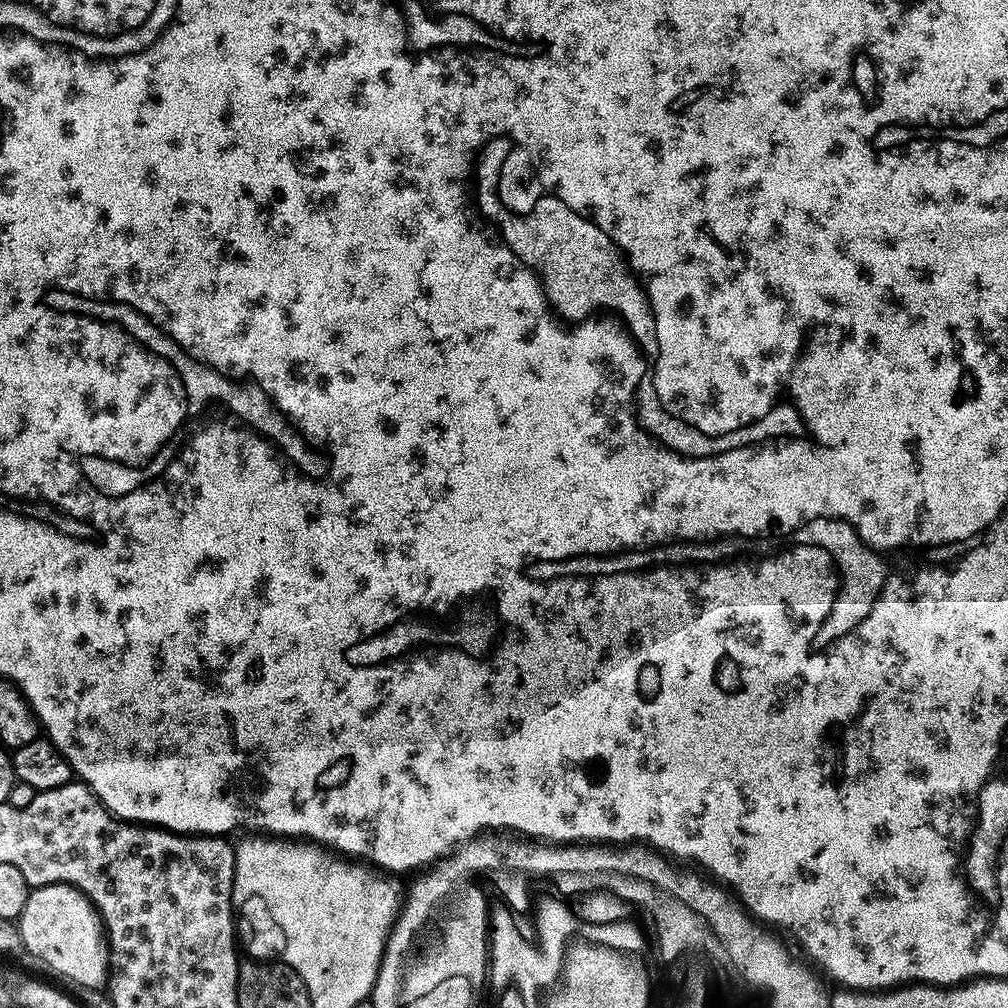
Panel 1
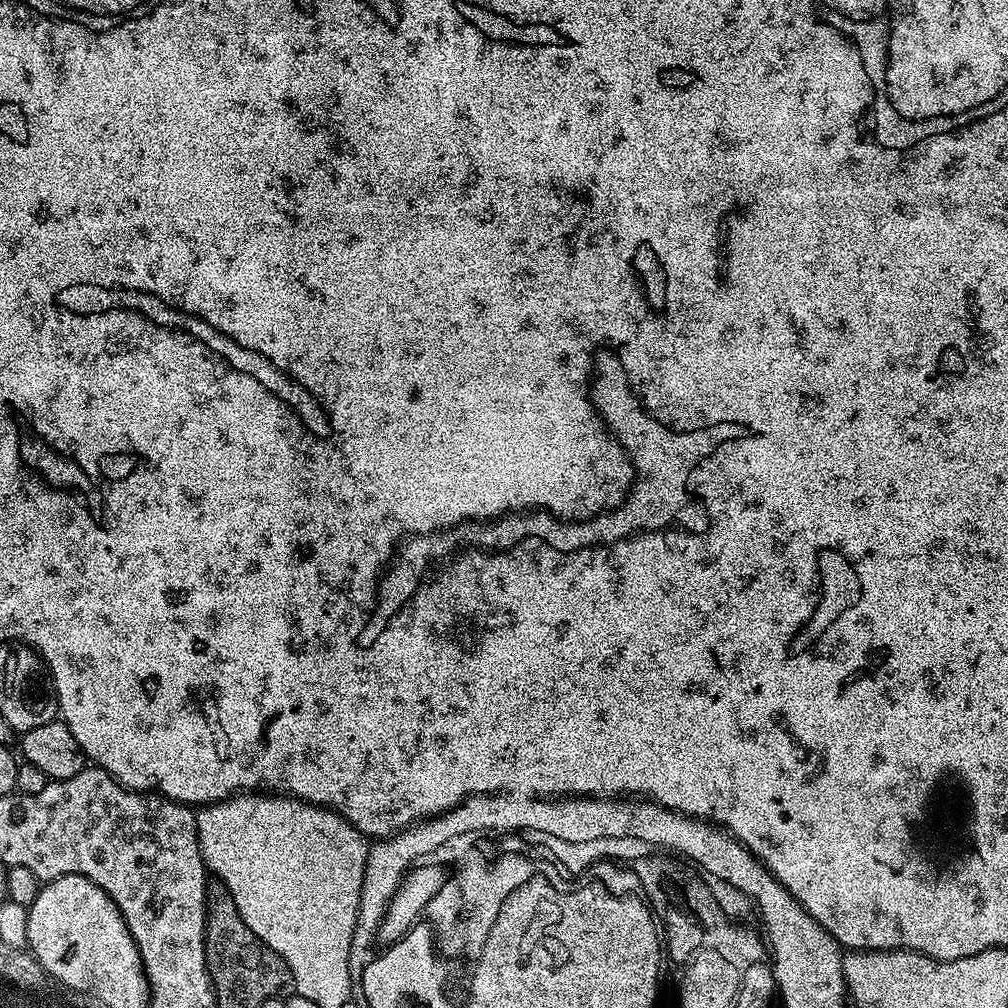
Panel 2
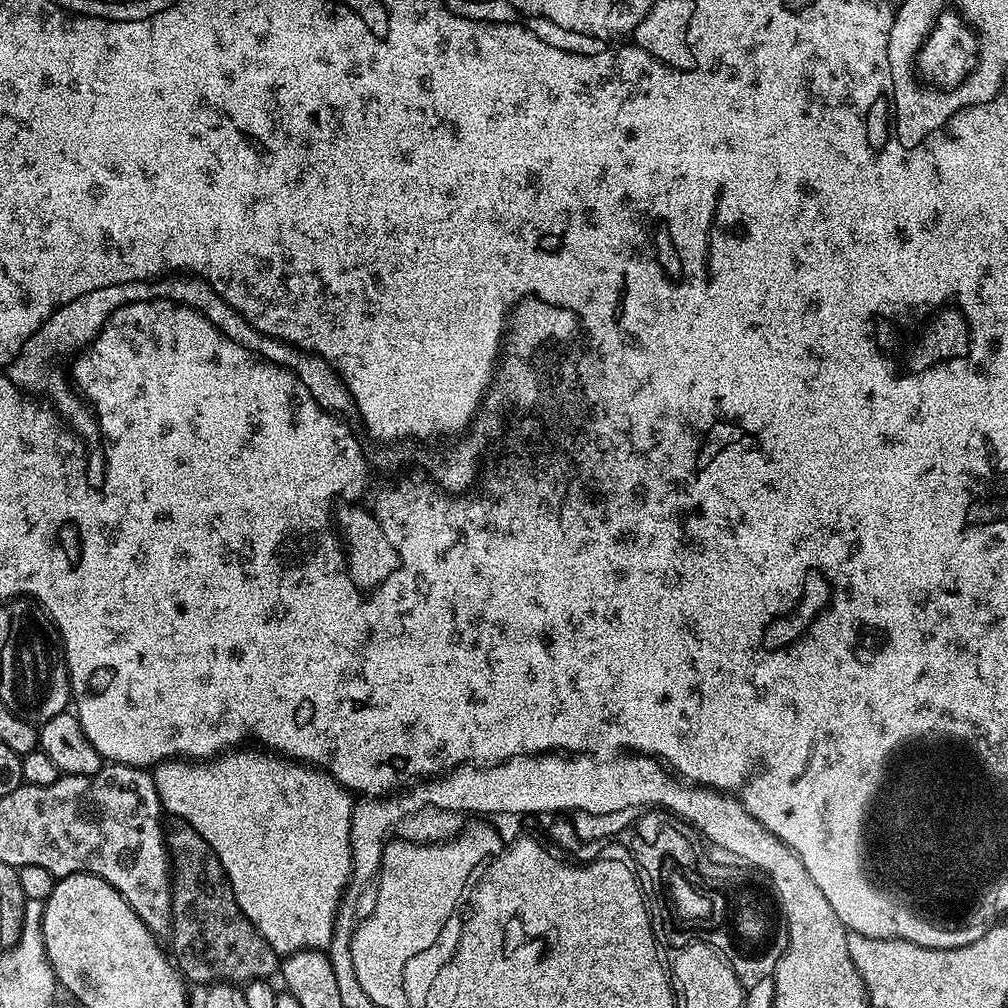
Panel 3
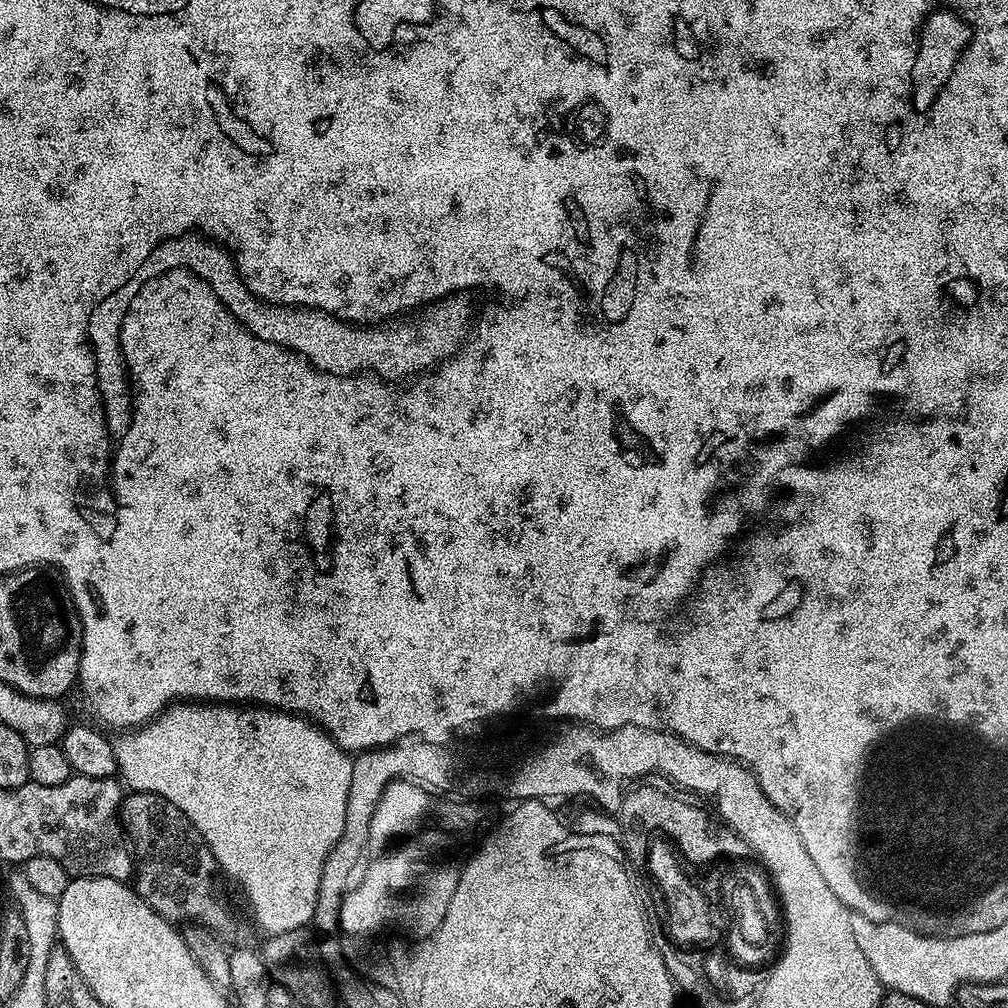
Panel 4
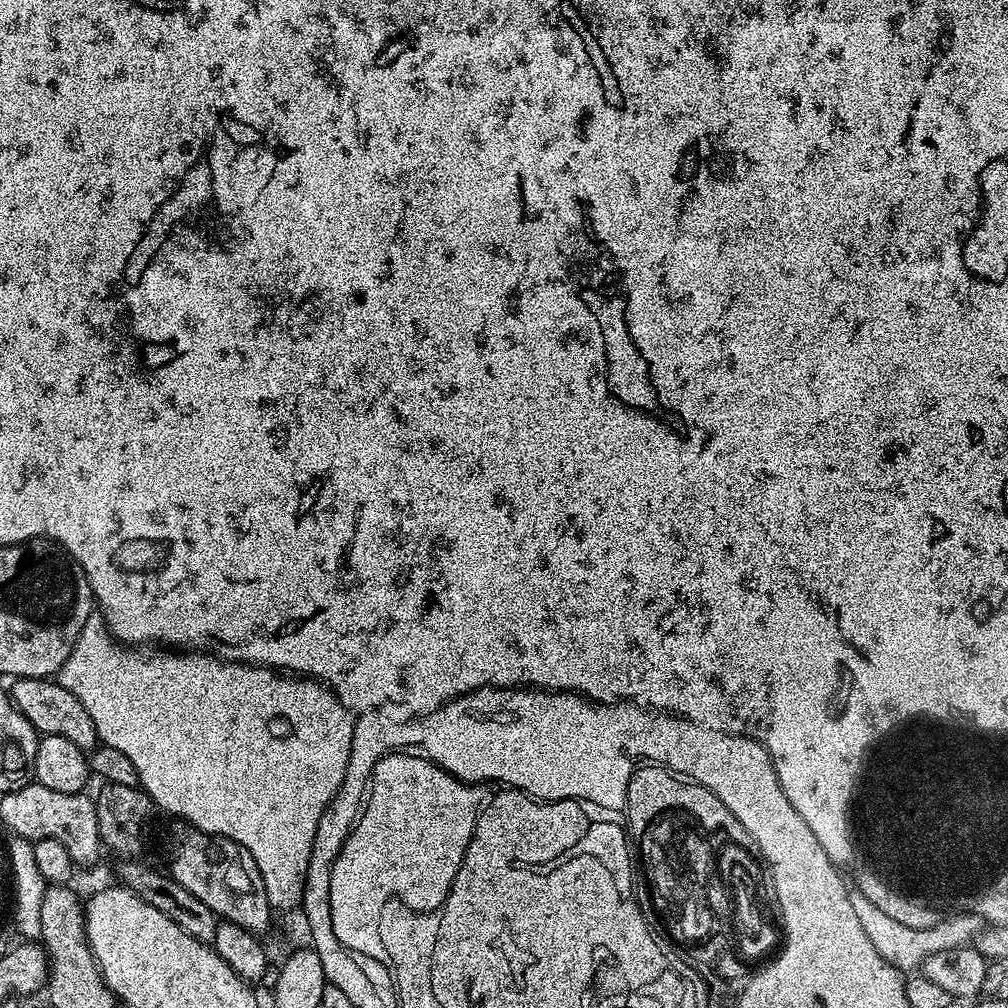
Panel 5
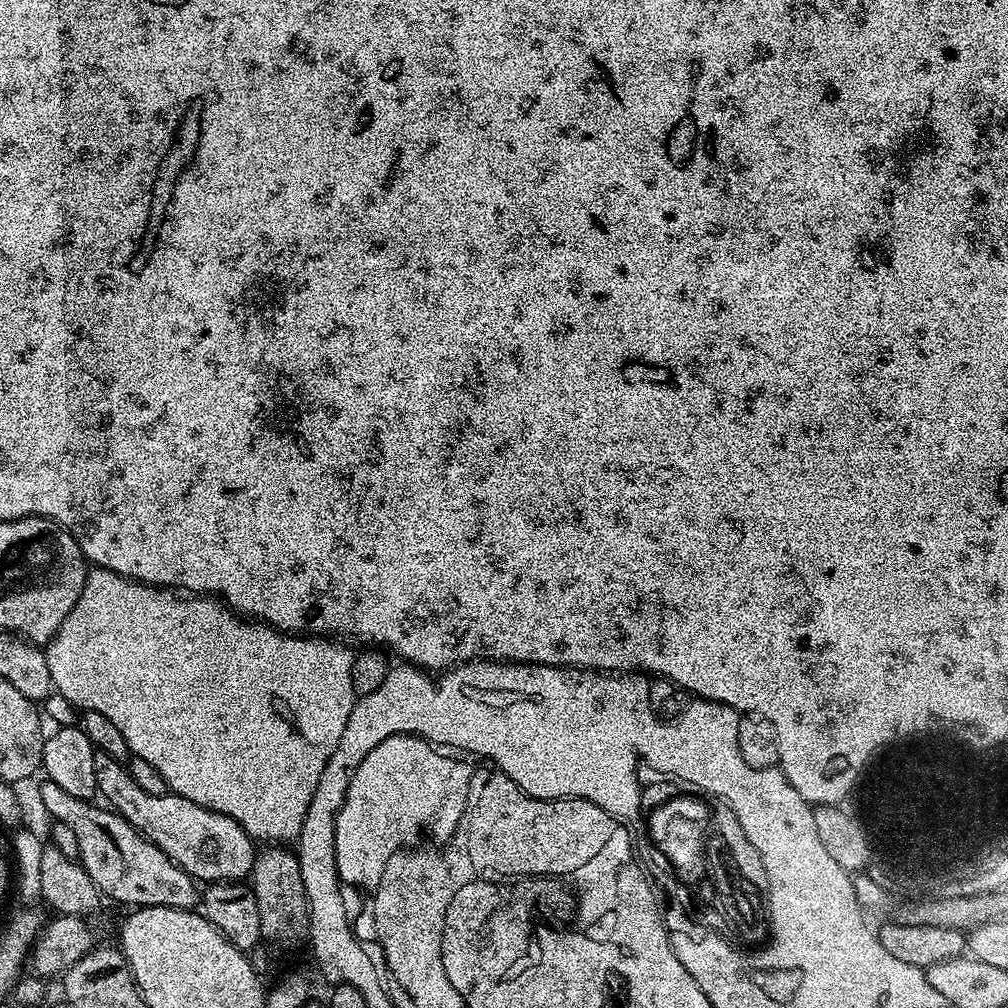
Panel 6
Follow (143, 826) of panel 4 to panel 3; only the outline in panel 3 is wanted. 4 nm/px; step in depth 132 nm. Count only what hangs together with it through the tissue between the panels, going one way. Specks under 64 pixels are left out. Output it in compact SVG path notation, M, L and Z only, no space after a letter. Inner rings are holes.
M185 824L167 833L172 861L172 936L171 955L185 981L199 986L227 982L243 986L250 980L266 980L278 972L278 953L242 914L230 878L210 842Z

